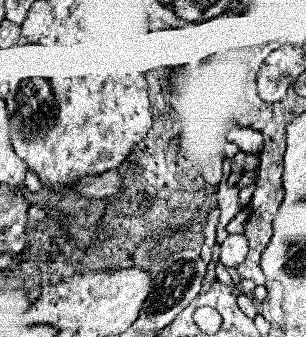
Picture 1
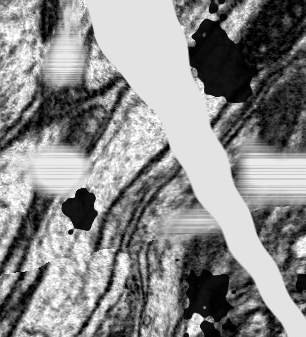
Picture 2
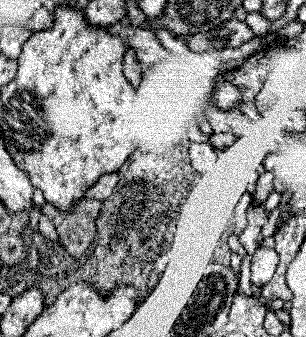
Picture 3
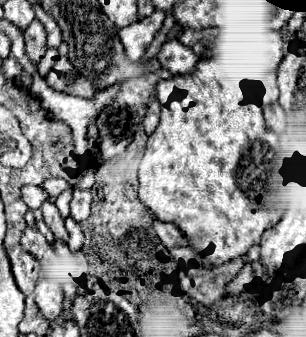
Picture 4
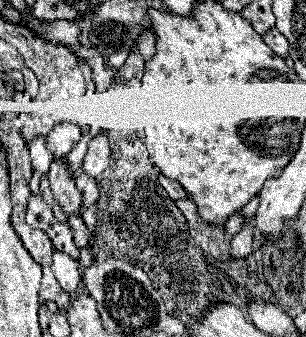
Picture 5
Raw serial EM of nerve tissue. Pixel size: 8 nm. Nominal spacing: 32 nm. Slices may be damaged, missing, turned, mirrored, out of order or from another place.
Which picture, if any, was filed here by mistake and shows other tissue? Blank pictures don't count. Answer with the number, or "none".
2

